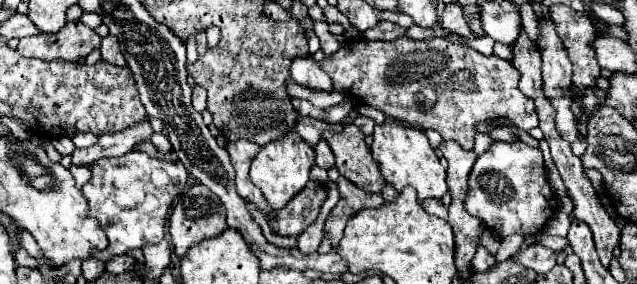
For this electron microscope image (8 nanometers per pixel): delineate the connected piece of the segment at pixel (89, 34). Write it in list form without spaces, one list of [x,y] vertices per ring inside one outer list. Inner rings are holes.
[[[69,21],[53,35],[41,33],[35,37],[23,37],[17,51],[23,57],[39,57],[45,61],[77,61],[79,57],[87,57],[93,49],[97,49],[99,43],[101,37],[93,29],[85,27],[81,21]]]

